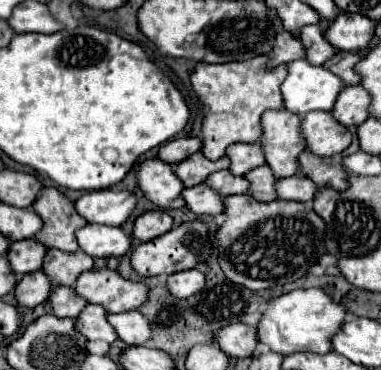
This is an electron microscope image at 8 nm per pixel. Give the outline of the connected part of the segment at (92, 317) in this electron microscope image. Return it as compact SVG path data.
M88 304L86 310L78 316L78 332L82 332L88 340L104 340L108 344L118 340L114 326L108 322L108 312L104 306Z

